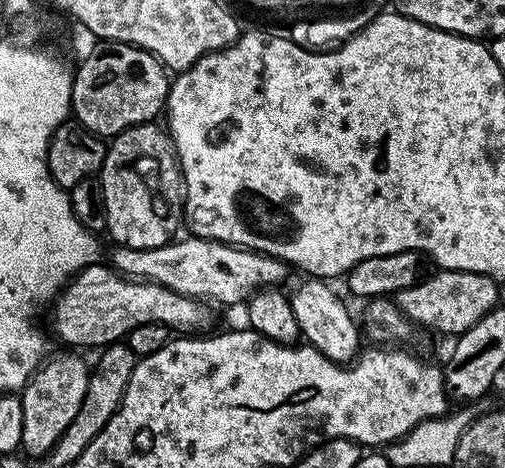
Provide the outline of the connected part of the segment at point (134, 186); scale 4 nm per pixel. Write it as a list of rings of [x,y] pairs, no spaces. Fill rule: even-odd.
[[[158,123],[133,126],[114,137],[107,144],[107,157],[103,159],[103,167],[97,178],[103,183],[105,194],[106,231],[111,232],[116,245],[125,248],[159,248],[163,244],[172,243],[176,235],[174,232],[178,230],[179,224],[181,228],[181,221],[185,216],[185,197],[181,191],[179,165],[175,158],[175,149],[171,147],[171,137]]]

